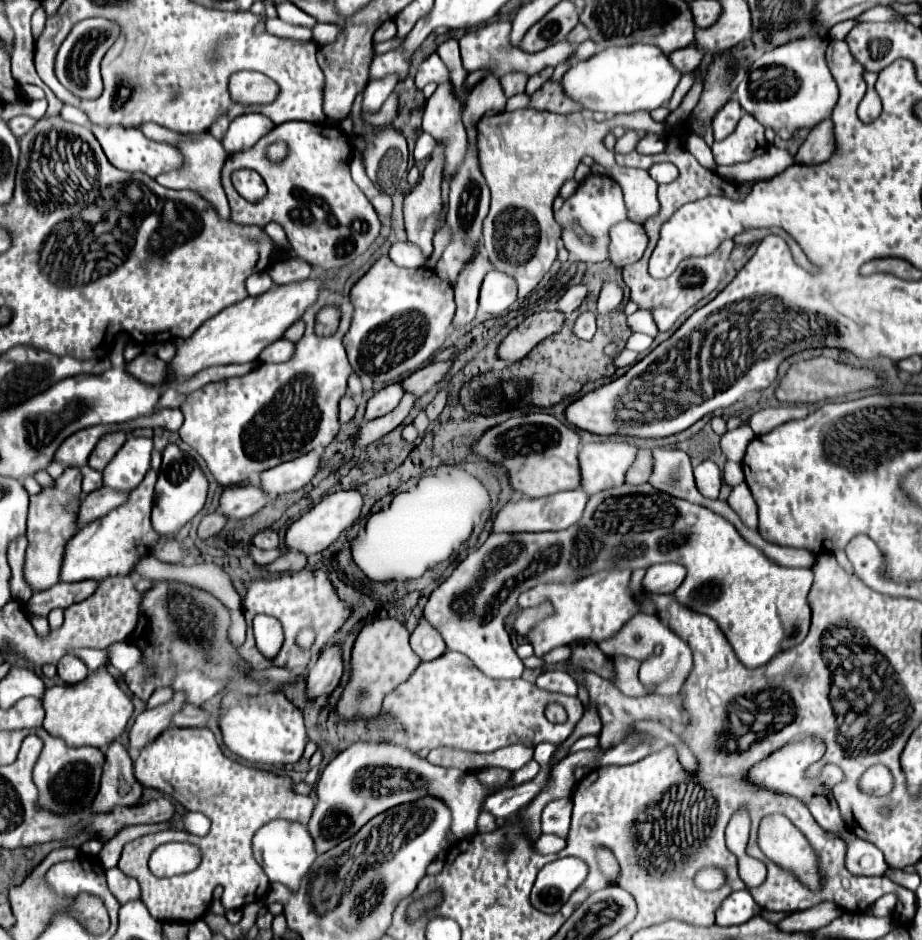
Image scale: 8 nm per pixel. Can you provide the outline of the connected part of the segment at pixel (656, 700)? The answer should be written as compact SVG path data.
M570 671L570 675L586 687L590 701L594 703L594 707L598 709L598 715L602 719L602 733L600 733L600 747L608 749L616 743L620 743L628 733L630 733L630 725L638 719L654 719L654 721L662 721L662 719L672 719L678 723L686 723L686 715L682 713L682 705L676 697L660 697L660 695L646 695L646 697L626 697L620 693L620 689L612 683L606 681L598 675L592 675L588 671Z

